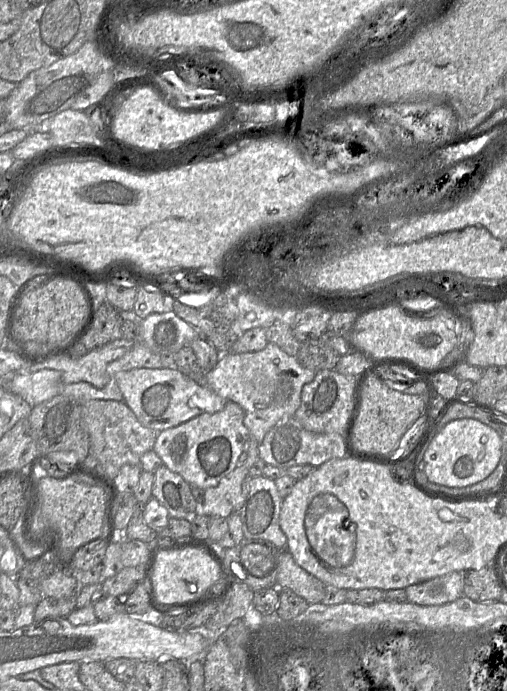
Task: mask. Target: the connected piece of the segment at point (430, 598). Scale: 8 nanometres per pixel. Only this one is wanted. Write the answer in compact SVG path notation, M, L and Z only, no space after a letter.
M449 572L405 588L407 601L419 605L441 605L463 595L463 574Z

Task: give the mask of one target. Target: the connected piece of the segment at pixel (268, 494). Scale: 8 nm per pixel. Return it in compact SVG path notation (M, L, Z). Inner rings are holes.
M263 475L251 478L248 494L239 510L245 539L265 540L278 549L286 549L286 535L279 525L283 497L275 480Z

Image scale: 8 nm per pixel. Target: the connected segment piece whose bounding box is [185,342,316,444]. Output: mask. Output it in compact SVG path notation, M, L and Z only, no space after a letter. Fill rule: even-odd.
M268 342L260 351L222 353L215 367L203 376L185 375L227 401L237 403L244 411L244 425L249 435L260 444L266 433L282 418L294 416L301 402L302 387L311 382L315 374L315 371L303 367L295 356Z

